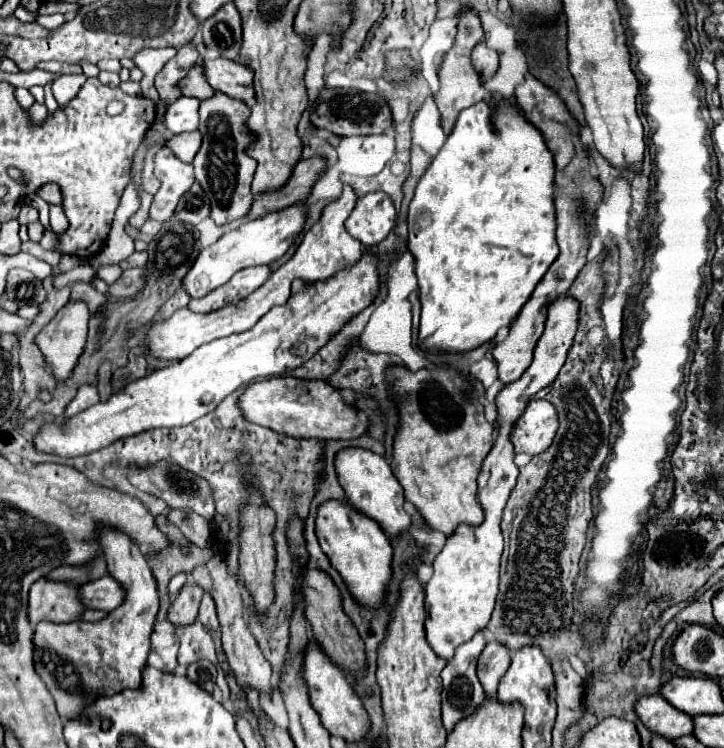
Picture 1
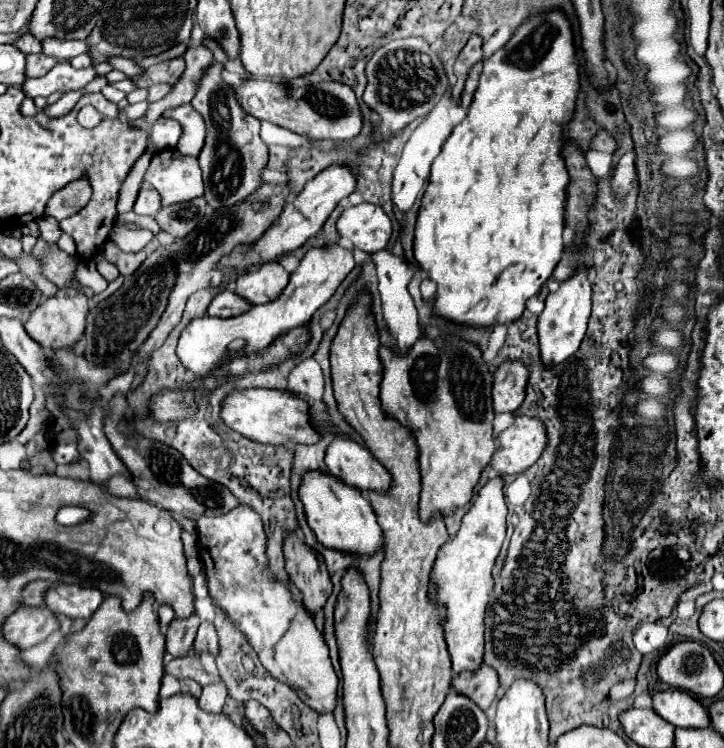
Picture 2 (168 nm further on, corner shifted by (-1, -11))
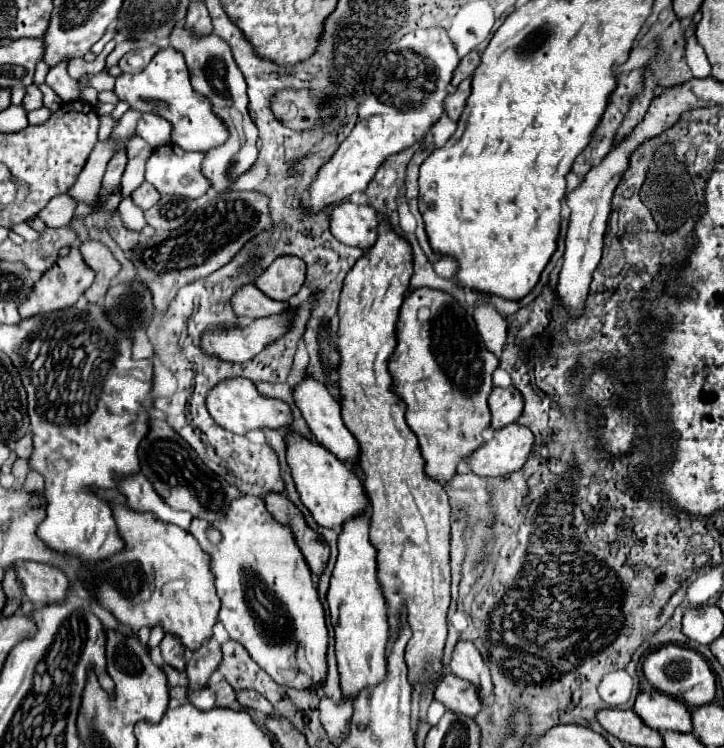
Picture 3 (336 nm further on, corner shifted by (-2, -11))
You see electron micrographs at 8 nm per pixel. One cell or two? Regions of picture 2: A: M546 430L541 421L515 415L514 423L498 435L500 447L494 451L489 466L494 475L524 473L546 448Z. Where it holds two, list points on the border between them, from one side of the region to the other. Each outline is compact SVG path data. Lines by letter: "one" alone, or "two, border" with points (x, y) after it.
A: one

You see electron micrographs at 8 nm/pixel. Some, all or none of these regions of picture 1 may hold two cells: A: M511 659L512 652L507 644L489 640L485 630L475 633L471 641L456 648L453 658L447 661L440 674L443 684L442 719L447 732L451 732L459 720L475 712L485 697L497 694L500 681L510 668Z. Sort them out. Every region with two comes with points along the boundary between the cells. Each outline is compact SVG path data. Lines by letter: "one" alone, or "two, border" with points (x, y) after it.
A: two, border (489, 640), (478, 655), (476, 664), (476, 676), (486, 696)

